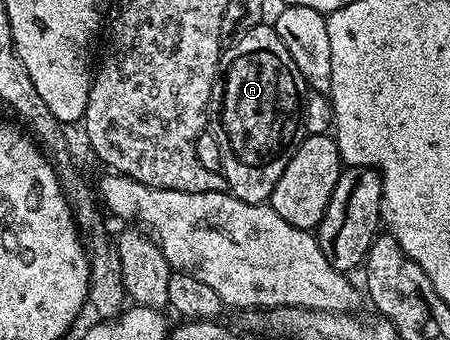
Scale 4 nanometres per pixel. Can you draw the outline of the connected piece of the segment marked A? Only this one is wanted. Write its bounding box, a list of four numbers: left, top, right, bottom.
[208,24,307,206]

